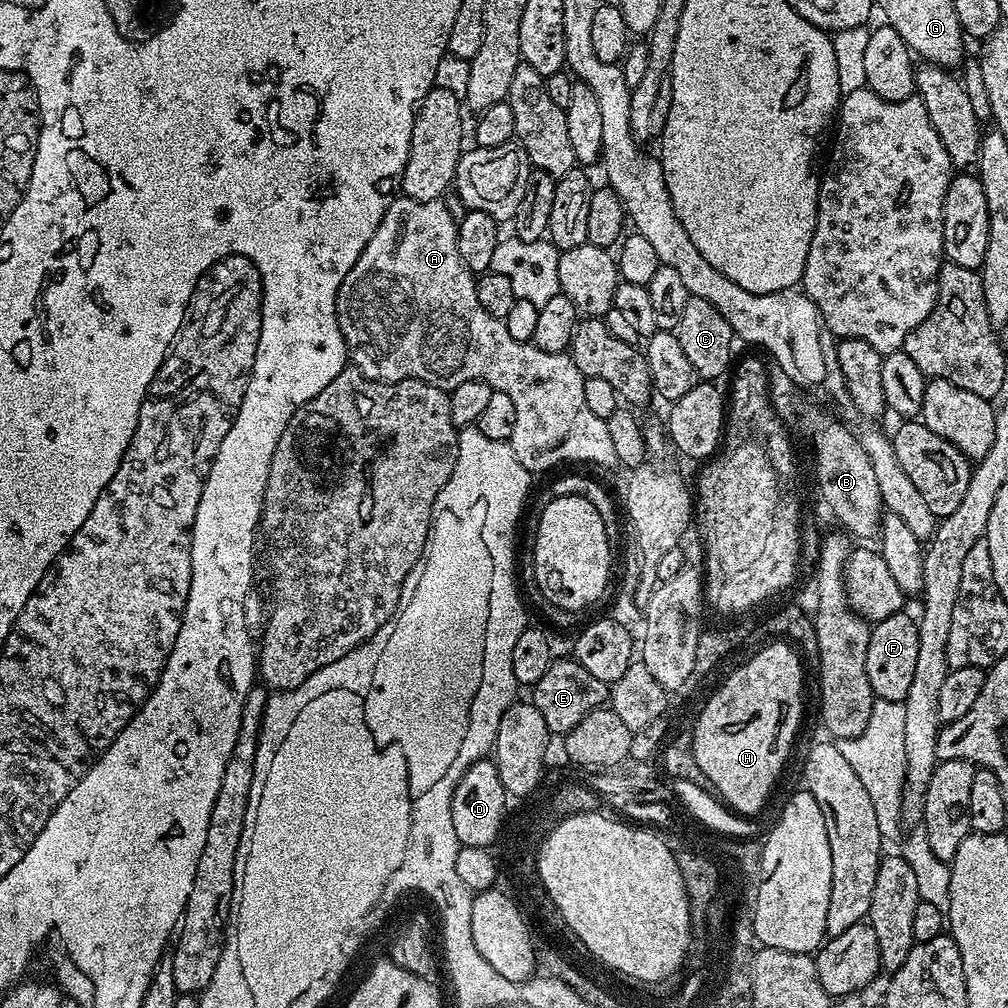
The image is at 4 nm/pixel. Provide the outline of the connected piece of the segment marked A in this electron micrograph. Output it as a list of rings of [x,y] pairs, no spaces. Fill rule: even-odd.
[[[400,194],[392,201],[392,205],[386,210],[386,214],[378,226],[378,230],[374,230],[374,238],[370,238],[370,242],[366,242],[366,250],[362,250],[358,262],[354,262],[350,274],[346,274],[346,278],[338,290],[336,317],[348,347],[349,361],[359,368],[360,373],[366,378],[382,380],[390,384],[411,378],[422,382],[430,382],[430,386],[451,390],[462,386],[462,382],[484,380],[492,387],[494,392],[510,394],[518,418],[514,425],[514,434],[510,443],[518,462],[522,462],[522,466],[529,474],[544,472],[547,468],[554,467],[555,464],[566,463],[567,460],[585,460],[586,463],[597,464],[600,468],[613,467],[616,464],[616,455],[610,438],[610,430],[606,430],[606,420],[598,418],[598,414],[594,414],[591,412],[590,406],[586,406],[586,394],[582,391],[585,377],[578,370],[578,366],[574,366],[571,355],[568,352],[547,352],[537,348],[531,342],[523,344],[514,338],[510,338],[510,330],[506,330],[504,322],[490,314],[486,314],[486,310],[482,310],[482,302],[478,302],[478,294],[476,293],[476,276],[462,262],[462,254],[458,254],[457,223],[457,217],[455,215],[452,217],[451,210],[440,200],[418,202],[414,198]]]

